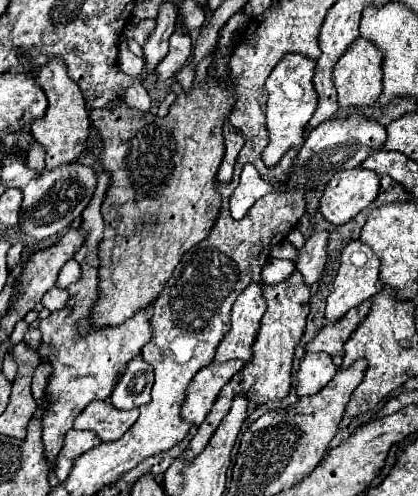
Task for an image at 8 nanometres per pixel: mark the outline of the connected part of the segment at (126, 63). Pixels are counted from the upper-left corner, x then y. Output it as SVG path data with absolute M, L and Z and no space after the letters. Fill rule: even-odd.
M123 37L119 45L119 58L121 70L130 76L137 76L142 73L144 59L135 56L128 48L128 39Z

